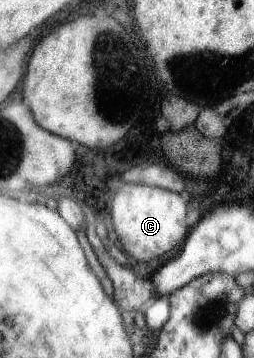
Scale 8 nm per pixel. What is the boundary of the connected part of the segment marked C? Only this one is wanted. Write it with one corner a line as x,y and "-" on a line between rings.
129,183
119,189
111,205
117,247
139,263
169,253
187,236
185,201
176,192
144,184

